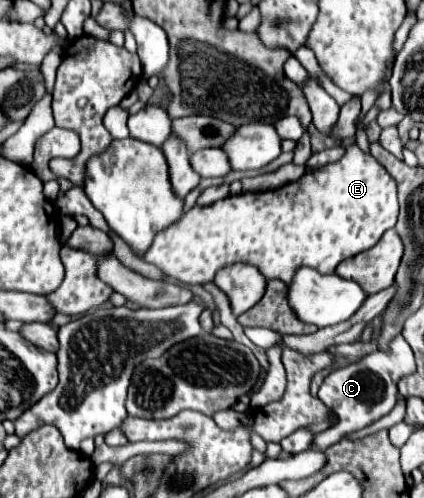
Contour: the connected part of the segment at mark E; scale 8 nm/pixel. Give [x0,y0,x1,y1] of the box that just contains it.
[141,142,397,284]

